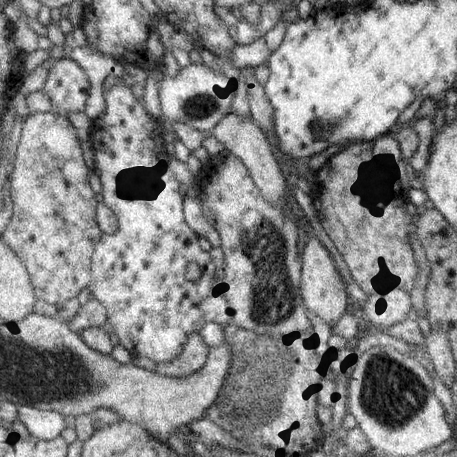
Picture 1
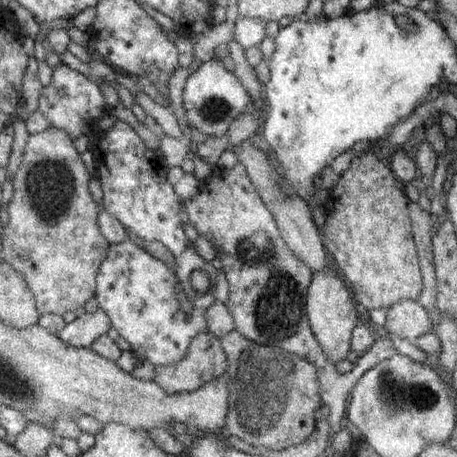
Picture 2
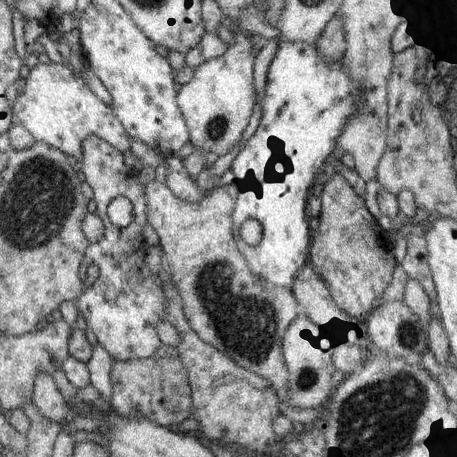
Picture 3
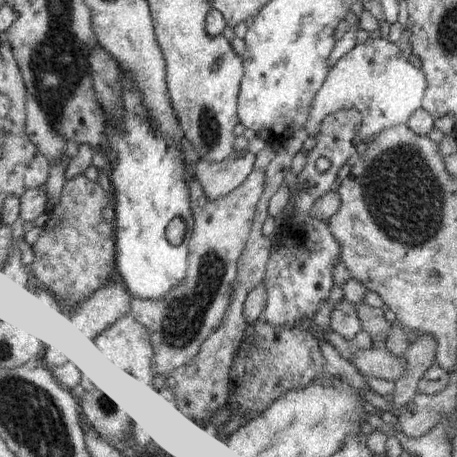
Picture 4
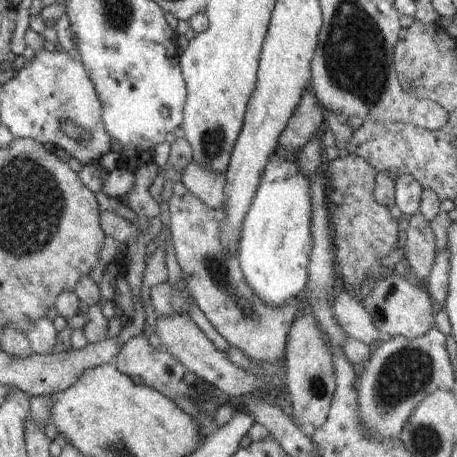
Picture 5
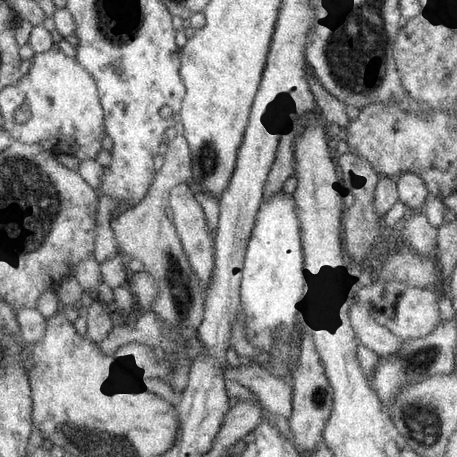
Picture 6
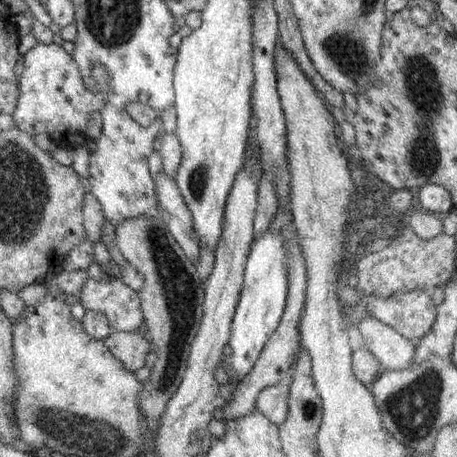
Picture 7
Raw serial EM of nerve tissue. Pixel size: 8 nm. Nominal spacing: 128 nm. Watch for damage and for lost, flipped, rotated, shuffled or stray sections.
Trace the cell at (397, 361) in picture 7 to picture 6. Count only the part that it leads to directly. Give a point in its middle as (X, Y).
(381, 341)

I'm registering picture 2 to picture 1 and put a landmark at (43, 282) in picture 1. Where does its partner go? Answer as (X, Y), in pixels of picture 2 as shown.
(50, 293)

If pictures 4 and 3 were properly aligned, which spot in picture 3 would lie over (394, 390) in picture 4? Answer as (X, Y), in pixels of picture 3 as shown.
(46, 414)

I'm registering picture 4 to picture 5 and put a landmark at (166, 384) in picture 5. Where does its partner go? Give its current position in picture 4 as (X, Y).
(278, 383)

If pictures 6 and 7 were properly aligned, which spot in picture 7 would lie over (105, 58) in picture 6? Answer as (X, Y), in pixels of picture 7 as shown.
(102, 56)

